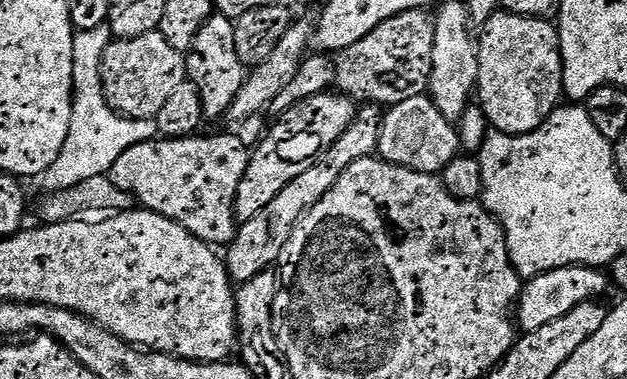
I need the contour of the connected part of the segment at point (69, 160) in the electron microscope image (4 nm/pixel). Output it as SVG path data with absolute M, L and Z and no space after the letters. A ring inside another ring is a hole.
M95 27L89 31L76 31L74 41L74 77L72 78L72 120L68 126L66 145L58 155L58 161L50 165L42 176L44 191L51 193L70 189L86 177L107 175L108 171L134 145L147 139L157 138L155 122L151 119L130 119L115 111L106 101L104 86L100 76L100 66L104 51L113 42L112 31L107 27Z

